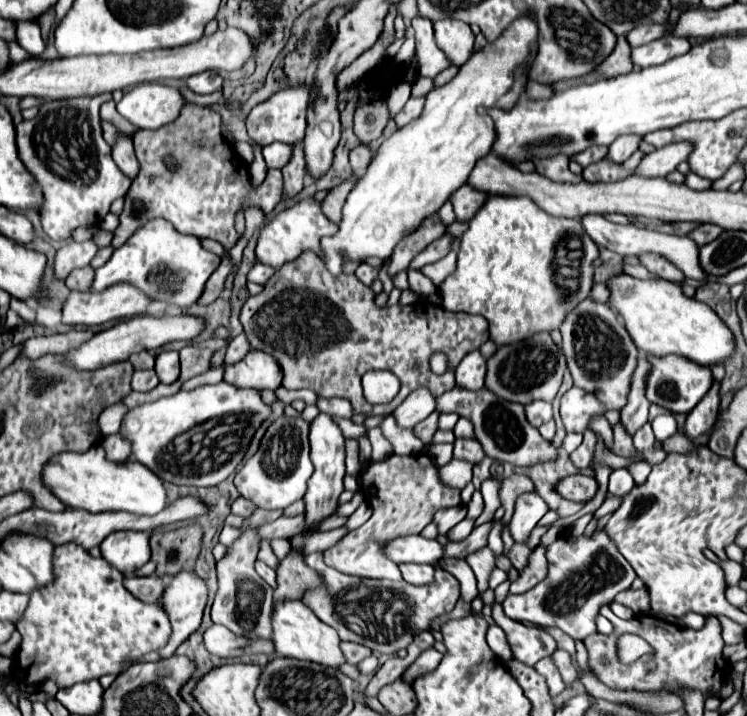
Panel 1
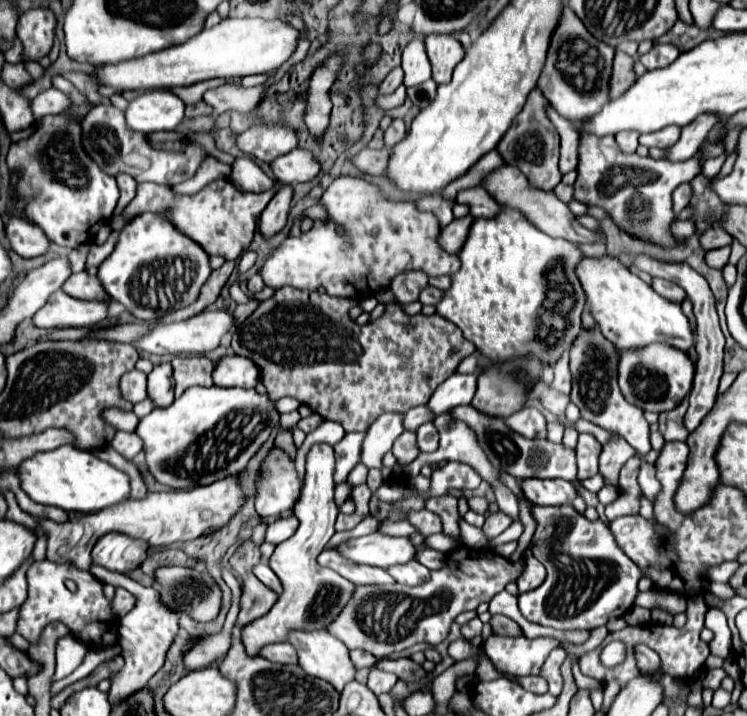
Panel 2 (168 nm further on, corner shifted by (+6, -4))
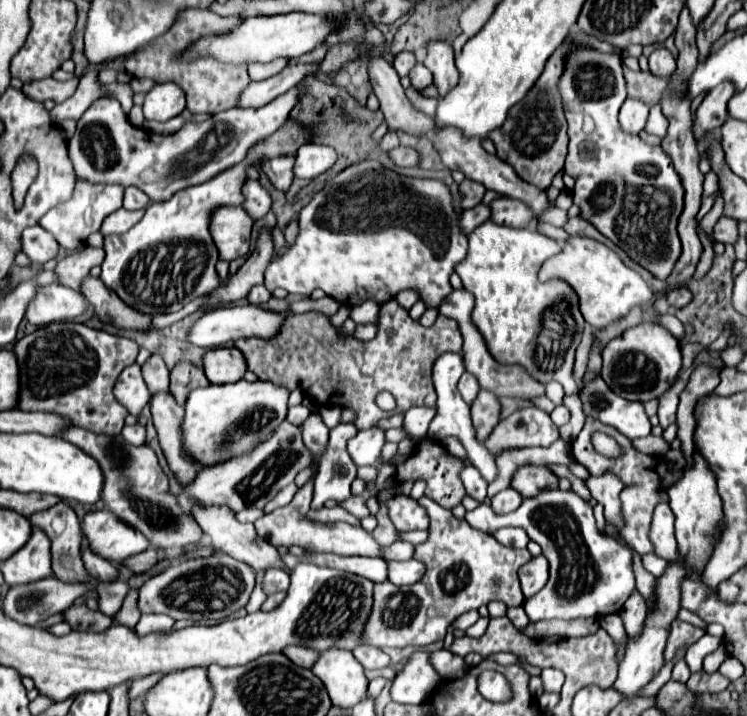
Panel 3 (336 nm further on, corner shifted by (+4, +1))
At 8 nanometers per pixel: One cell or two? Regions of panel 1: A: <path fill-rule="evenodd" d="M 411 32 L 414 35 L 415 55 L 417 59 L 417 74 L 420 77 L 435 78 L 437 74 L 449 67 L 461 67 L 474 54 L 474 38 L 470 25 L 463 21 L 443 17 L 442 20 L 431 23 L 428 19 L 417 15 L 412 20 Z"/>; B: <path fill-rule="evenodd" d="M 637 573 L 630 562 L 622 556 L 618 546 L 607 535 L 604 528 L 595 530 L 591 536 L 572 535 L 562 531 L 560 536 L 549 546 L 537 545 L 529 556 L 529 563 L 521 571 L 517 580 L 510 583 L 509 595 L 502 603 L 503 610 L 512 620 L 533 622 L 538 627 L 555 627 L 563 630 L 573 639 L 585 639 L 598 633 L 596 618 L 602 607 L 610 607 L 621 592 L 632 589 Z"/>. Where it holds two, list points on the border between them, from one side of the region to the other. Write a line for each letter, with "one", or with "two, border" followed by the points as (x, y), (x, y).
A: two, border (433, 23), (434, 42), (444, 53), (450, 64)
B: two, border (546, 547), (544, 551), (547, 562), (546, 575), (526, 591), (509, 593)

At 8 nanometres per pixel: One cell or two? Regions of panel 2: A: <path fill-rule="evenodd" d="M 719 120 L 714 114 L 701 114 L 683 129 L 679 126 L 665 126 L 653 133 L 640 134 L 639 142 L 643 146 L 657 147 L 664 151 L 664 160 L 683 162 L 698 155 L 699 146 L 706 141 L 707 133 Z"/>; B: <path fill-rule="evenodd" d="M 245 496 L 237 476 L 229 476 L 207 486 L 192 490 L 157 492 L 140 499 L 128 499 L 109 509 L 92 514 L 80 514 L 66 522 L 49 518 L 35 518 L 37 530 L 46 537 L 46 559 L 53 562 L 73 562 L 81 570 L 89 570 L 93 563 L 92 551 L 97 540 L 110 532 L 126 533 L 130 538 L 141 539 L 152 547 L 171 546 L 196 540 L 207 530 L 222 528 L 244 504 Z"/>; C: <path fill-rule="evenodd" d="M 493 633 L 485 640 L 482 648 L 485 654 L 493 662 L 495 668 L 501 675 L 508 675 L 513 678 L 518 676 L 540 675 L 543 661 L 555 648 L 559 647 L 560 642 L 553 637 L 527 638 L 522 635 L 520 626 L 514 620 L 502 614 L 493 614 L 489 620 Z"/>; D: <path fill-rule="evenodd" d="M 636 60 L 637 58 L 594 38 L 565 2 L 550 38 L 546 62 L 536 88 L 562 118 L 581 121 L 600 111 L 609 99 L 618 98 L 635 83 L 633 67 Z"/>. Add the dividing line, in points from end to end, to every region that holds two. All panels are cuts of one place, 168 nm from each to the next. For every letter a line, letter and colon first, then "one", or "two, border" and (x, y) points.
A: two, border (681, 128), (676, 141), (663, 150)
B: one
C: two, border (493, 633), (507, 634), (521, 635)
D: two, border (616, 49), (611, 62), (608, 80), (607, 95), (610, 98)

